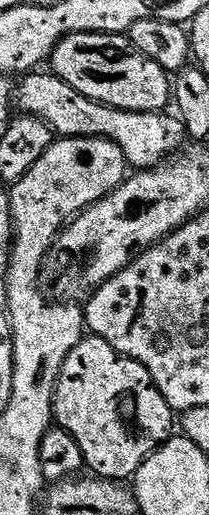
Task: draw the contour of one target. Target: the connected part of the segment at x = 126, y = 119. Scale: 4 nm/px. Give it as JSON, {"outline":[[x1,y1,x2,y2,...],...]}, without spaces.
{"outline":[[53,73,23,74,22,84,16,87,16,107,22,115,33,115,45,120,51,131,59,138,100,138,111,139,122,151,127,164,133,170,156,168,165,160,165,155,173,156,183,150,188,136,182,120,169,113,128,112,118,108,106,107,94,103,88,97,81,96,72,85,59,79]]}

